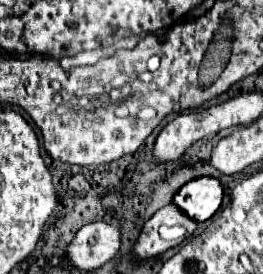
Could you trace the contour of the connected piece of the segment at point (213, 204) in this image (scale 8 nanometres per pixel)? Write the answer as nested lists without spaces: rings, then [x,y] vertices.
[[[200,176],[190,180],[176,192],[174,204],[180,206],[180,210],[184,210],[196,222],[204,222],[210,216],[214,216],[214,212],[220,208],[222,196],[224,188],[220,180],[210,176]]]

